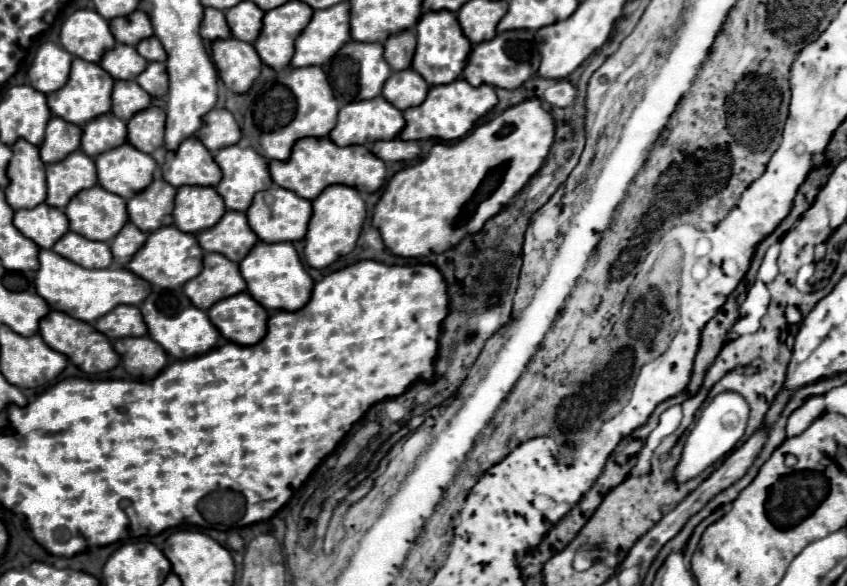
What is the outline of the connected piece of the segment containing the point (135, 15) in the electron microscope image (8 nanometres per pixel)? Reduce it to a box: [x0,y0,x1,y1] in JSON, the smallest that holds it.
[109,10,153,46]

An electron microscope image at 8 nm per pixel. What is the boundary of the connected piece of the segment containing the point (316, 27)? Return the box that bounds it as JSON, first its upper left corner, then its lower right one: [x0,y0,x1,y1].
[291,2,349,68]

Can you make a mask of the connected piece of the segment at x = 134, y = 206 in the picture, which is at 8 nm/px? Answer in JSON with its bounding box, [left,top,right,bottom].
[127,180,175,232]

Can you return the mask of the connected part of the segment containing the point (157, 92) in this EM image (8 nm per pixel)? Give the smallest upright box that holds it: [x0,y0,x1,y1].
[135,62,167,98]

